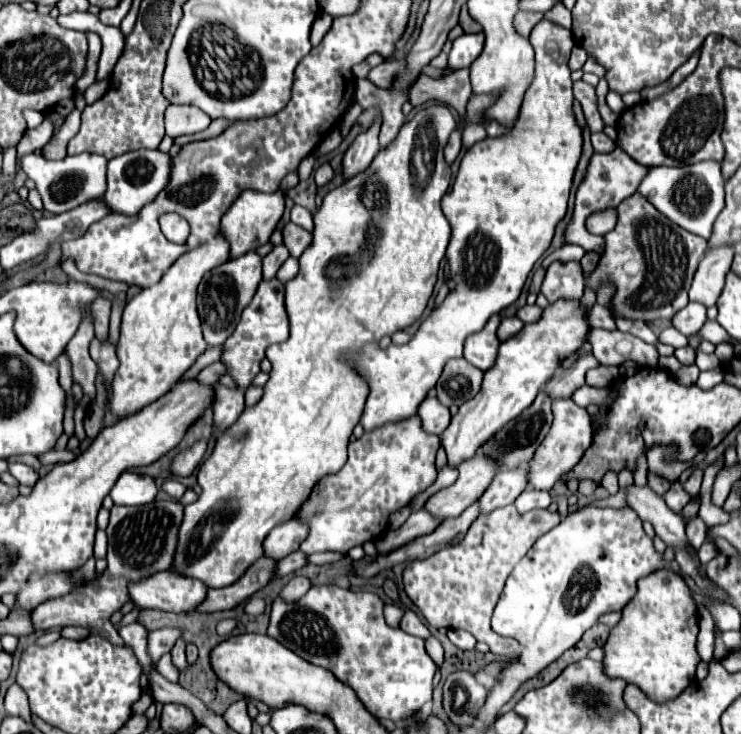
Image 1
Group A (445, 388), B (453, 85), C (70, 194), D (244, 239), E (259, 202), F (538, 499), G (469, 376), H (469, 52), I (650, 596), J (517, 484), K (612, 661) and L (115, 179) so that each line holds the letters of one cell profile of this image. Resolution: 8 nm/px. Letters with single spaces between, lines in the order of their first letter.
A G
B
C
D E
F
H
I K
J
L

